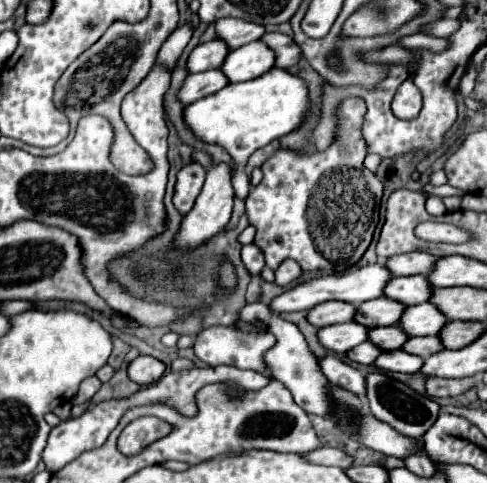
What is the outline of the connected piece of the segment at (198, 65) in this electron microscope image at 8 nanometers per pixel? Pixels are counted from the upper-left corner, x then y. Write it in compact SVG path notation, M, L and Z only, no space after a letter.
M214 39L214 41L202 43L192 49L192 53L186 61L186 69L188 69L188 73L202 73L202 71L218 69L222 65L226 53L228 53L228 47L224 45L224 41Z

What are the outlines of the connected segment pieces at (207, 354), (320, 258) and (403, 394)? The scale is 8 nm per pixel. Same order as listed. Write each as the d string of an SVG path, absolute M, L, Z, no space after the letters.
M238 321L230 327L210 327L210 329L204 329L202 333L198 333L196 343L194 343L194 353L198 359L202 359L204 363L208 363L212 367L232 365L238 369L254 369L254 371L260 371L270 377L270 373L262 361L262 353L266 349L270 349L274 345L274 341L276 339L270 333L258 333L252 327Z
M346 97L338 103L338 131L328 149L312 155L298 155L290 151L276 151L262 165L262 181L250 191L246 201L246 213L250 225L256 227L254 243L264 251L266 265L276 269L286 257L300 263L304 271L324 271L324 273L342 273L352 267L368 249L374 229L378 225L378 205L382 199L382 181L374 177L372 171L362 167L366 157L366 143L362 139L360 127L366 111L366 103L360 97Z
M380 371L366 375L366 389L368 389L370 413L374 417L378 417L380 421L388 423L390 427L394 427L398 433L406 435L406 437L422 439L426 435L426 429L430 429L430 425L434 425L434 419L438 419L440 407L438 407L436 401L428 399L426 395L416 393L408 385L404 385L400 381L394 381Z

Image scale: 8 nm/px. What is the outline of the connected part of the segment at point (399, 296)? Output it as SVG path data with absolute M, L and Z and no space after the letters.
M412 275L412 277L392 277L390 285L386 285L384 297L390 297L392 301L404 301L404 305L418 305L424 303L432 293L432 287L428 285L428 279L424 275Z

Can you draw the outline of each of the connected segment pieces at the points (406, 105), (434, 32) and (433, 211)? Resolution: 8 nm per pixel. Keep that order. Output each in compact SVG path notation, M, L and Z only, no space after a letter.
M409 77L398 88L391 109L396 117L402 120L410 120L419 114L422 108L422 95L419 89L412 82L412 77Z
M440 19L440 21L428 23L428 25L422 27L422 31L424 31L426 35L432 35L432 37L448 37L448 35L452 35L456 29L458 29L458 21L456 21L456 19Z
M428 197L426 199L426 211L430 215L444 215L446 213L446 207L444 207L444 203L442 203L440 197Z

